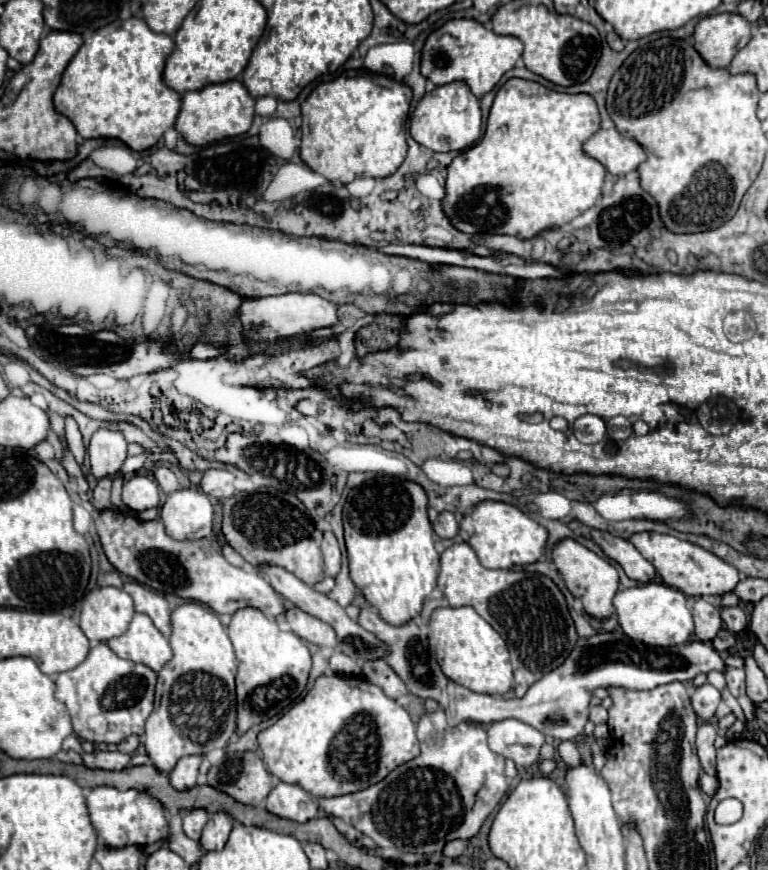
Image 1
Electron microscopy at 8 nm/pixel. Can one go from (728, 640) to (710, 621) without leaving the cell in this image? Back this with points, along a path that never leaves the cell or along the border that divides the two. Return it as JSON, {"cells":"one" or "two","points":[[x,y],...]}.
{"cells":"two","points":[[711,644],[711,642],[714,640],[714,637],[716,637],[716,635],[721,631],[721,628],[724,627]]}

